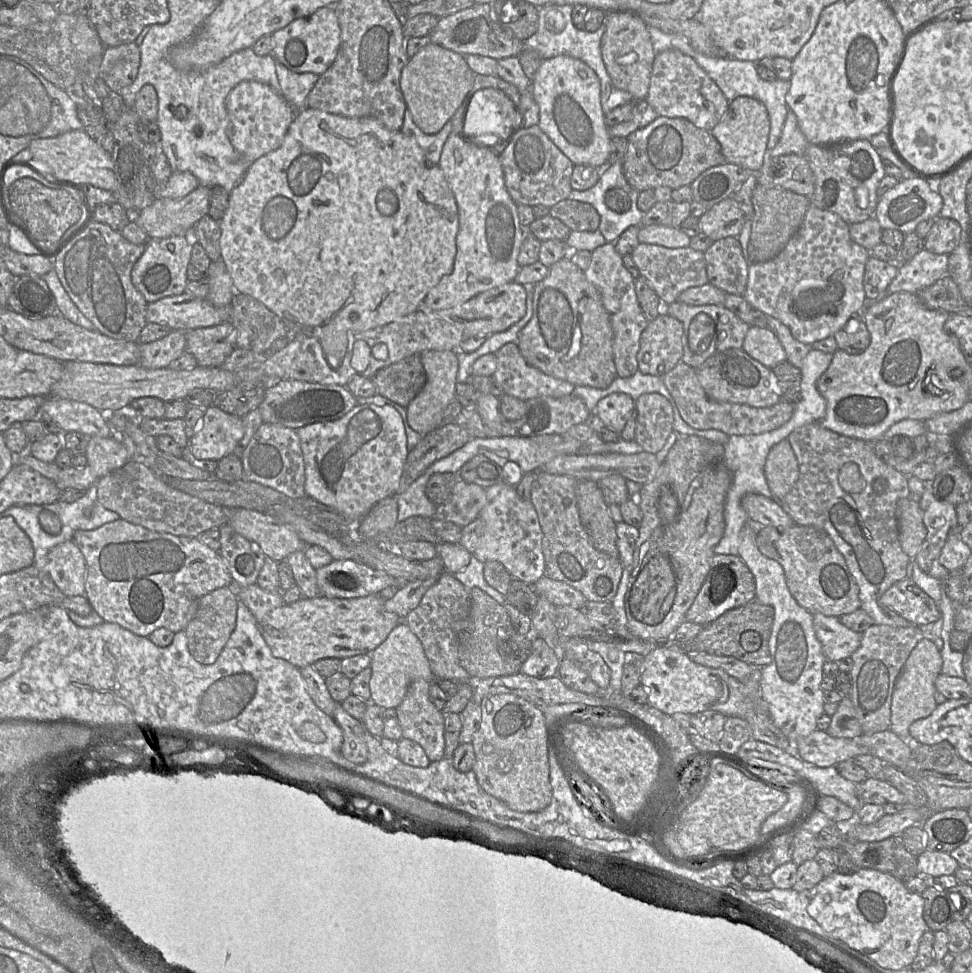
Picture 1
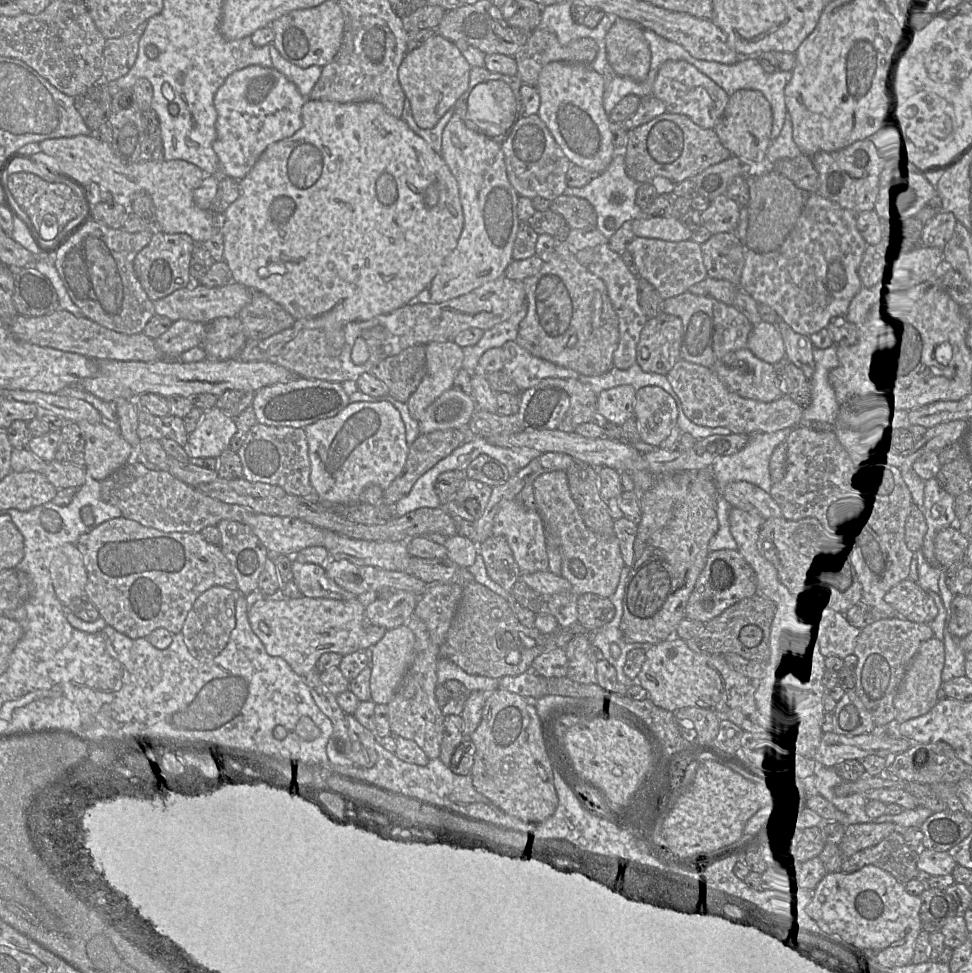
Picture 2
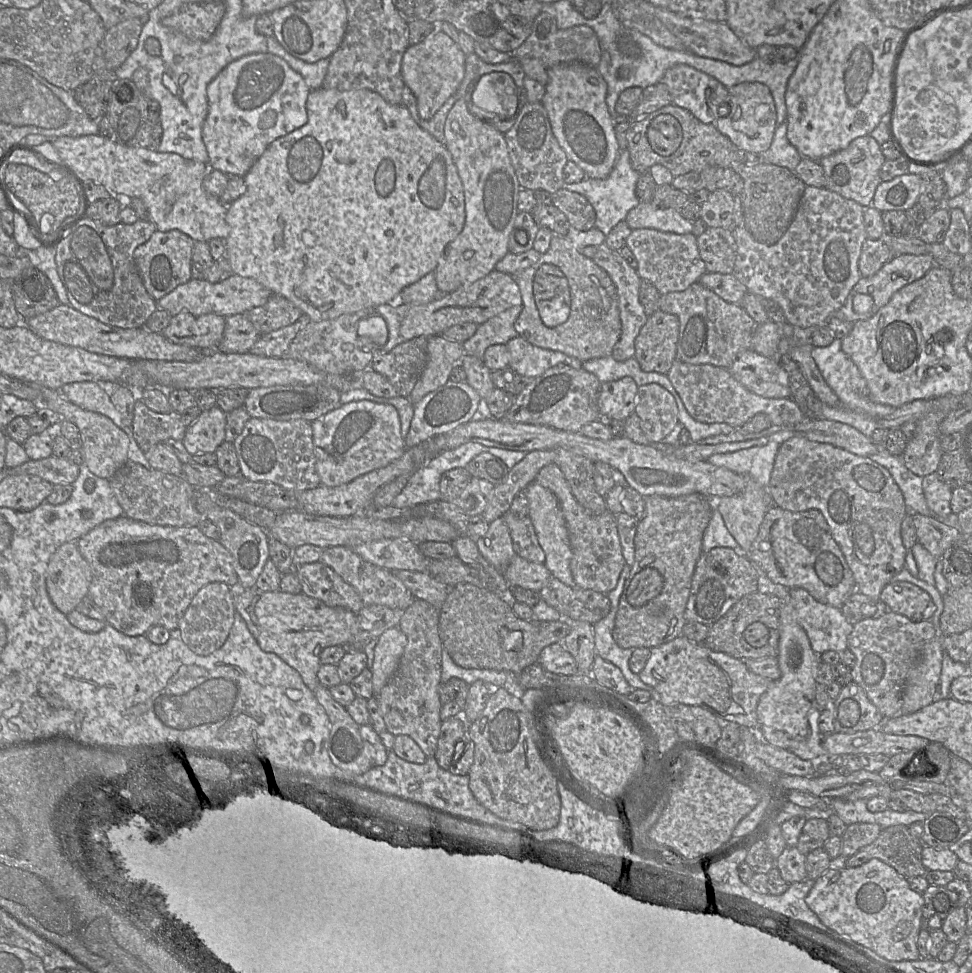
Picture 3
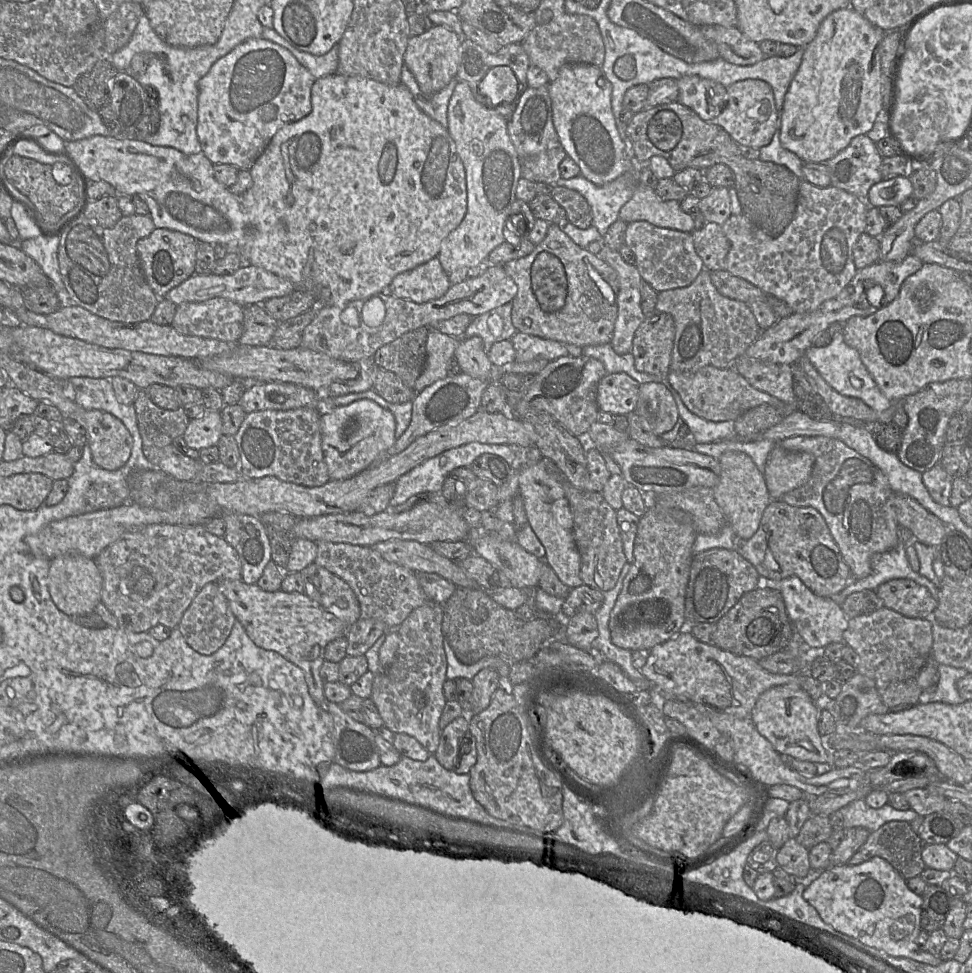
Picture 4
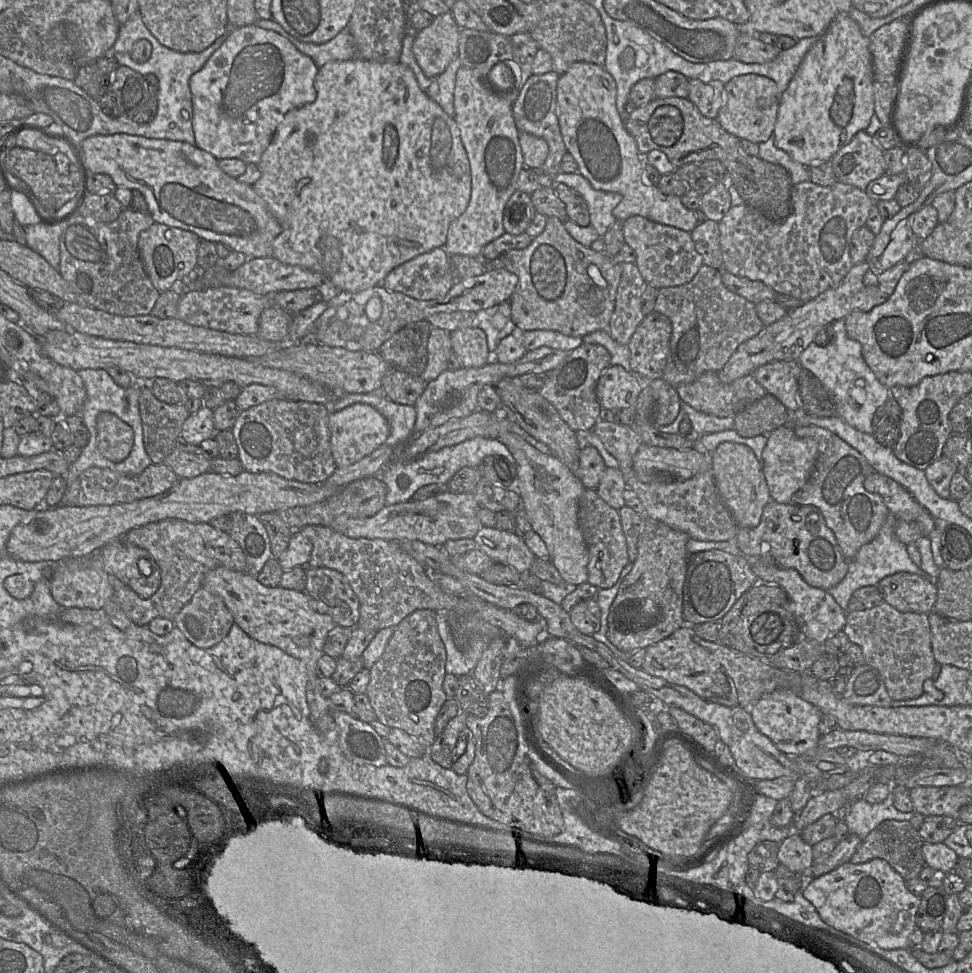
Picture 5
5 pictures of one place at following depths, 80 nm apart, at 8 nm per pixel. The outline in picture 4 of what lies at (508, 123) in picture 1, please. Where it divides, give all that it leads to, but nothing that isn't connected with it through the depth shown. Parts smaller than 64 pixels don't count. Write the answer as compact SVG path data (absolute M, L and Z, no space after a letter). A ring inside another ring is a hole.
M508 66L491 68L478 85L478 93L485 100L484 103L493 108L512 103L517 91L518 81Z

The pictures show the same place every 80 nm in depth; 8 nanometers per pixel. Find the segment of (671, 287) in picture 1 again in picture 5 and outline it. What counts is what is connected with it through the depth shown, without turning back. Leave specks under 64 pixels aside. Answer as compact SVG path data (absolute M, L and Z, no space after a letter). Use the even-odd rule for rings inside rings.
M642 216L623 221L625 243L636 254L635 264L647 284L656 289L680 286L690 282L703 265L689 232L653 222Z

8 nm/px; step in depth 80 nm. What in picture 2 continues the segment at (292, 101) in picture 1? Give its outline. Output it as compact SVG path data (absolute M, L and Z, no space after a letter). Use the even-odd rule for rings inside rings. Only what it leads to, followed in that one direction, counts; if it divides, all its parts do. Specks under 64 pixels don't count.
M270 44L270 55L273 67L294 83L303 97L310 99L309 95L321 76L322 67L299 67L284 59L273 44Z

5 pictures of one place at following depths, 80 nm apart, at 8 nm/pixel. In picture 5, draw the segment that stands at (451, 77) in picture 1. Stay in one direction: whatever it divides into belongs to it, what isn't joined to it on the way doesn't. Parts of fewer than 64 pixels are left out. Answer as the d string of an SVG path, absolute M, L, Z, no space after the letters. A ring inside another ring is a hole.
M452 12L434 17L432 23L415 35L412 50L427 77L435 77L458 57L460 28Z

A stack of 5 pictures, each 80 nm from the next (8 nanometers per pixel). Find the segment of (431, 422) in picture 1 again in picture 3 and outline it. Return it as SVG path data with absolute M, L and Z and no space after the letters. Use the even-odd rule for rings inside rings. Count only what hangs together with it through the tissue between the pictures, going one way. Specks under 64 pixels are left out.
M443 335L428 337L427 349L428 362L410 395L413 405L447 383L452 369L460 364L465 355L462 343L449 340Z

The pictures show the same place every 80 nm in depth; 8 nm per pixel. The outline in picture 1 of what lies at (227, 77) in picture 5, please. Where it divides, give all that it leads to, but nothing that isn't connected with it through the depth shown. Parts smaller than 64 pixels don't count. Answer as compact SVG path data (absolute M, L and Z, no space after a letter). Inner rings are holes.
M242 81L237 84L226 98L226 108L230 142L250 165L281 145L297 113L282 94L257 81Z

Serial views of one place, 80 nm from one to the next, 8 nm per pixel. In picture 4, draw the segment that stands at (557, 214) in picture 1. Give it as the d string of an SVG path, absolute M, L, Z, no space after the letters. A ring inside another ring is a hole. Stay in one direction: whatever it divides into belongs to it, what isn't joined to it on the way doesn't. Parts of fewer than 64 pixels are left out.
M553 185L551 197L564 209L569 223L583 230L592 226L591 208L577 191Z

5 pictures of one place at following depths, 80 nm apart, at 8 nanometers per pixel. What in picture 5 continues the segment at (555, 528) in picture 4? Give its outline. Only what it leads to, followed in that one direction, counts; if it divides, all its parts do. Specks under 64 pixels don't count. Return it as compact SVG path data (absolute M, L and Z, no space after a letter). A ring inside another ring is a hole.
M504 432L498 439L514 456L515 488L533 531L546 544L549 559L564 582L577 586L586 583L589 552L578 522L578 503L585 490L582 481L549 451L542 451L531 445L522 433Z

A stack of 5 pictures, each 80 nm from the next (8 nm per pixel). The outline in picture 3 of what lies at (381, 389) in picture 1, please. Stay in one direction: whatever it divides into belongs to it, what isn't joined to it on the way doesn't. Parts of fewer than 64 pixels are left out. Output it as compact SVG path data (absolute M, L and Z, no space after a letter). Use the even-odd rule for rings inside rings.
M419 336L387 353L374 354L369 369L386 377L399 396L408 398L428 362L427 341L428 337Z

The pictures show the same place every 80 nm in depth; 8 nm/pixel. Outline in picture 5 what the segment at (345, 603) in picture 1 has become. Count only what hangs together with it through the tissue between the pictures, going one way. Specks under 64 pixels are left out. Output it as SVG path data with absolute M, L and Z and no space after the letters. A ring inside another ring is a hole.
M225 567L210 570L201 588L223 600L234 618L234 623L248 636L258 642L275 646L305 663L308 674L306 698L310 720L318 731L326 731L330 707L327 698L320 692L317 662L324 654L323 647L327 634L336 626L332 617L319 613L305 590L298 592L281 586L267 587L247 572L237 572Z

